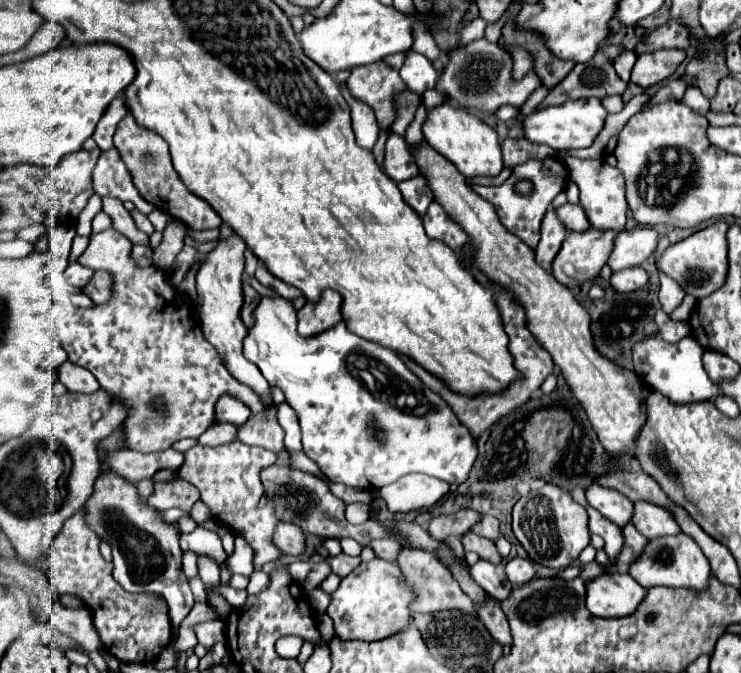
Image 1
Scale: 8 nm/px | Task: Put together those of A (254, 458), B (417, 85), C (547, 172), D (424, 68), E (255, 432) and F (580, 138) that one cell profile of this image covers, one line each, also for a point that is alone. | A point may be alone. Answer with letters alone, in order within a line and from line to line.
A
B D
C
E
F

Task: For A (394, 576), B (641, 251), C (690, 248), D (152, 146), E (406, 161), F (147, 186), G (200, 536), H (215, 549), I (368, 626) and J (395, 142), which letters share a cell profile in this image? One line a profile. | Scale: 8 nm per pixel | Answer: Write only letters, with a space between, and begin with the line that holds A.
A I
B
C
D F
E J
G H

